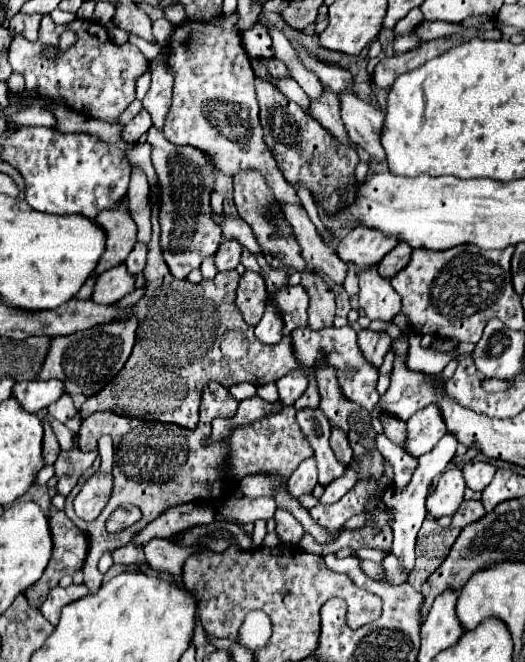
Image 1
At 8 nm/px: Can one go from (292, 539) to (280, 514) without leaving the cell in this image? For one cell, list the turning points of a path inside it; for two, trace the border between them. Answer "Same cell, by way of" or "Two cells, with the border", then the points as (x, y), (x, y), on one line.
Same cell, by way of (292, 527)

